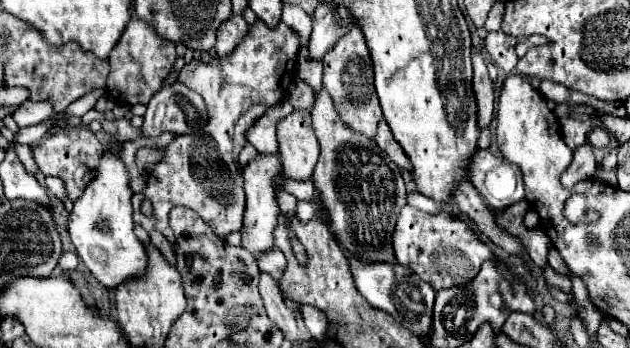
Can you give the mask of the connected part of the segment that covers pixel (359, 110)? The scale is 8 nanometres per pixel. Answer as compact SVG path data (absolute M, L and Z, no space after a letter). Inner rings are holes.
M354 23L352 29L330 51L326 51L324 87L334 97L334 103L338 105L338 113L342 113L342 121L346 121L350 129L358 129L358 133L364 133L366 137L374 137L378 121L382 119L382 109L374 93L372 57L358 23Z

